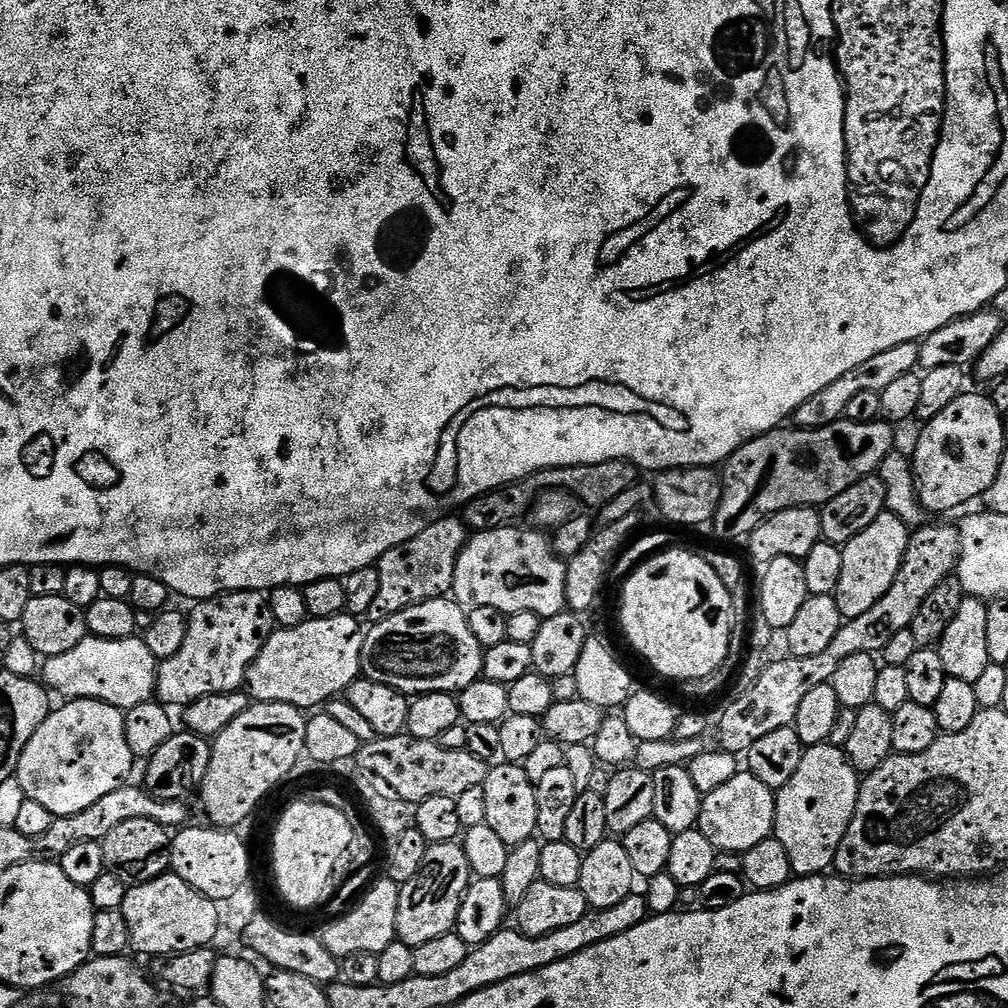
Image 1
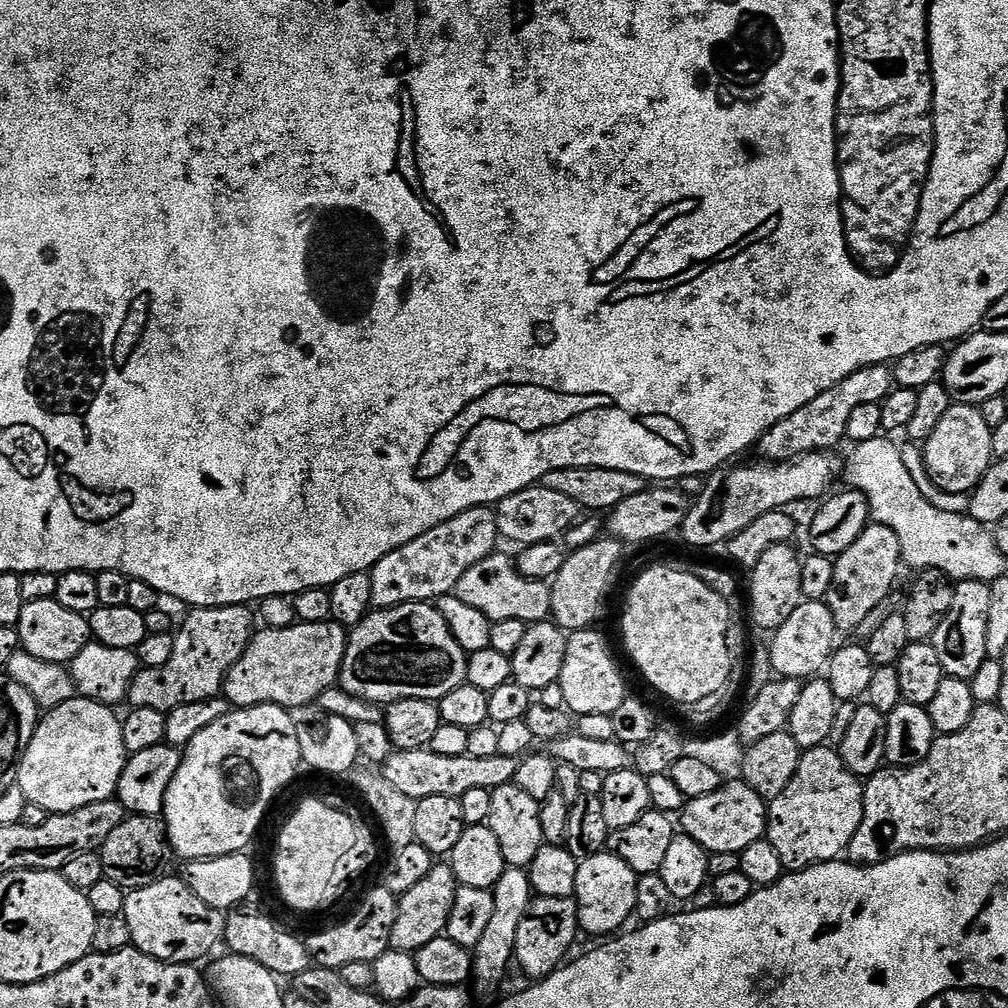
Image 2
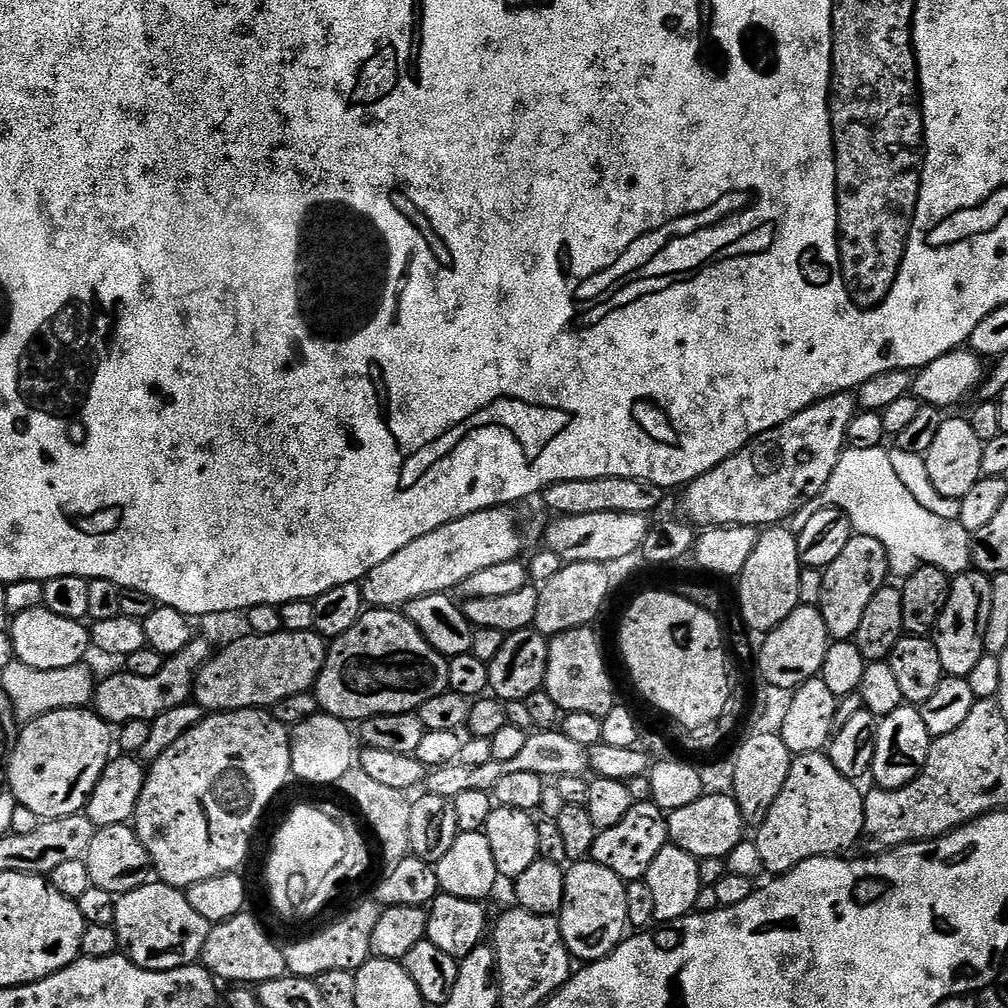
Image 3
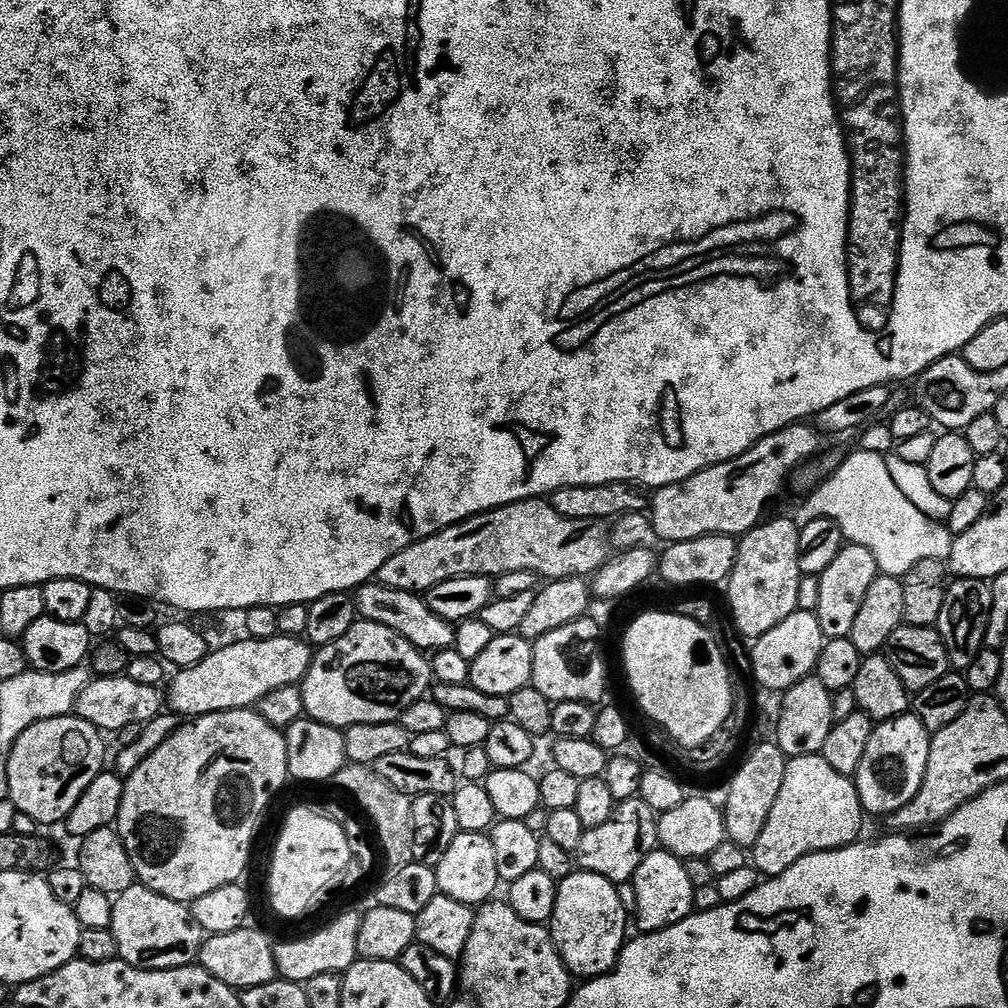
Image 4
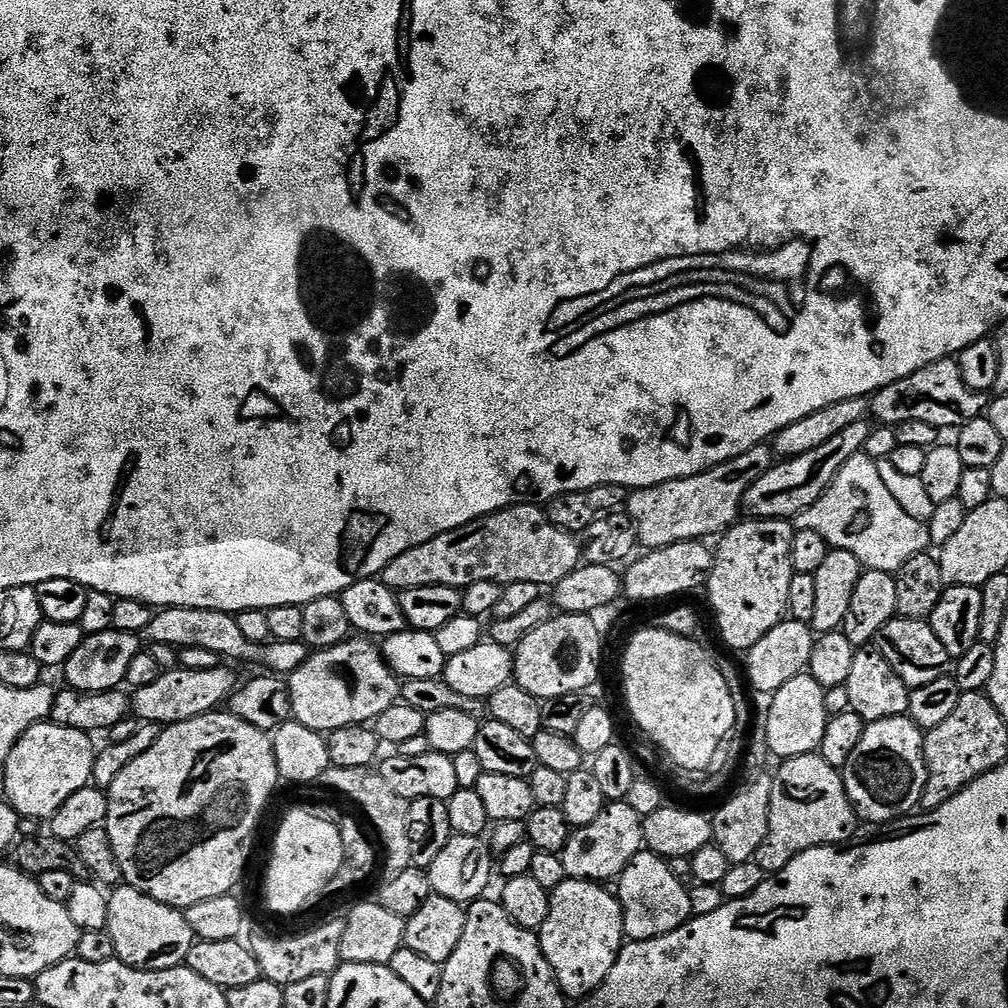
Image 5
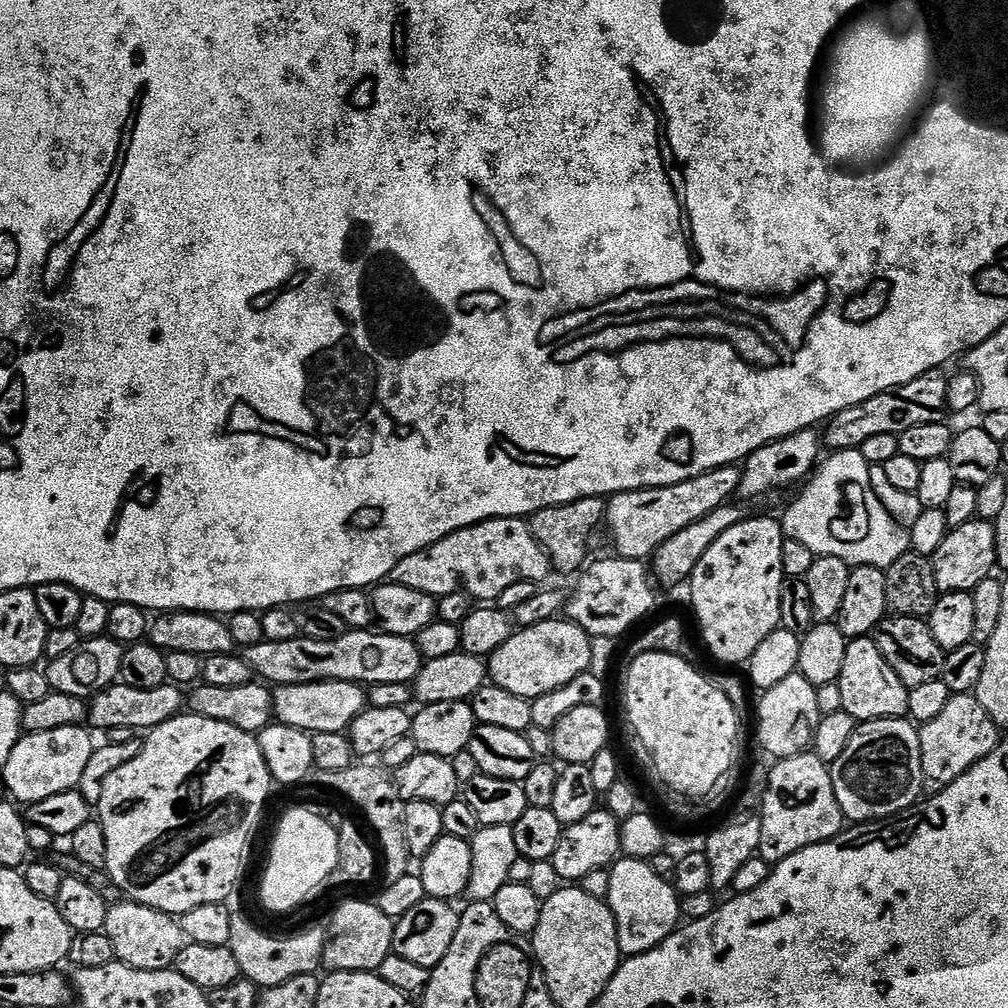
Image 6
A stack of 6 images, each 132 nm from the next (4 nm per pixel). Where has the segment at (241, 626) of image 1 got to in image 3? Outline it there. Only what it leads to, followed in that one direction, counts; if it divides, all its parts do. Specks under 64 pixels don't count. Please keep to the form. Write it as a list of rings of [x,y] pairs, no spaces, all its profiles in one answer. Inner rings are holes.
[[[194,638],[190,646],[186,646],[186,650],[167,657],[162,670],[158,670],[158,674],[153,674],[150,678],[138,678],[138,674],[120,670],[95,685],[94,711],[110,726],[156,720],[166,714],[166,710],[174,710],[174,706],[182,706],[193,699],[192,688],[196,685],[196,675],[213,655],[214,647],[212,648],[210,641]]]

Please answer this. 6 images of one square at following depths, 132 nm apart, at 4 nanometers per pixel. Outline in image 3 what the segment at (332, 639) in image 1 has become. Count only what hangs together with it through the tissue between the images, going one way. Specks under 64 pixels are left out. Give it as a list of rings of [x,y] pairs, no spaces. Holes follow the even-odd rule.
[[[316,631],[279,632],[254,636],[244,634],[241,640],[217,651],[201,666],[192,688],[195,703],[205,713],[241,712],[243,708],[268,710],[294,694],[309,691],[320,677],[328,657],[329,645]]]

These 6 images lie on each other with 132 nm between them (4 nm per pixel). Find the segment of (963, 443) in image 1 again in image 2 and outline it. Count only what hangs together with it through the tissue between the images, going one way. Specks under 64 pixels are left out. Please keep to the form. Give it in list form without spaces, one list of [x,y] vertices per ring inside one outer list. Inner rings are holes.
[[[953,403],[952,408],[946,410],[934,434],[930,434],[930,438],[922,444],[926,470],[939,488],[947,492],[966,493],[977,488],[994,462],[992,429],[986,426],[986,418],[982,418],[979,407]]]

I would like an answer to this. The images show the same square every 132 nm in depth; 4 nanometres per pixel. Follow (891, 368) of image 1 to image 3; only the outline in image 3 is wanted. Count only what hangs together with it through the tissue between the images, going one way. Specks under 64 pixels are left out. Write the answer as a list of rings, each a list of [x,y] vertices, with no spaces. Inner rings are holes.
[[[840,392],[836,396],[828,396],[824,400],[820,400],[817,404],[812,404],[806,410],[802,410],[794,418],[790,418],[786,422],[782,422],[778,427],[771,428],[769,432],[764,432],[761,436],[757,436],[742,450],[735,452],[730,458],[726,458],[726,462],[722,462],[718,466],[714,466],[710,471],[703,472],[698,478],[694,478],[683,489],[684,492],[684,512],[683,515],[687,517],[693,525],[699,526],[701,529],[706,528],[721,528],[722,526],[730,526],[731,524],[741,524],[742,526],[754,526],[760,528],[761,526],[780,526],[785,522],[791,521],[795,512],[802,510],[802,506],[806,506],[811,500],[817,499],[824,488],[830,482],[830,478],[834,474],[834,470],[840,461],[840,455],[844,453],[846,441],[848,438],[848,427],[850,422],[856,416],[858,411],[858,400],[852,392]]]

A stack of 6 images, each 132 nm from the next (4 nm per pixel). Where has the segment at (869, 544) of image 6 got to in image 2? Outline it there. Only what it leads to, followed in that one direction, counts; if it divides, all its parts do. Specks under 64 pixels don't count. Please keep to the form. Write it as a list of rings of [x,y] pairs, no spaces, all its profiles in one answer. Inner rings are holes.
[[[875,436],[870,442],[862,442],[851,450],[852,457],[846,460],[847,487],[858,491],[866,498],[871,519],[882,526],[890,526],[898,534],[900,559],[915,570],[933,568],[942,570],[953,582],[961,580],[983,580],[991,582],[1005,575],[1005,556],[996,545],[996,537],[985,525],[978,523],[973,516],[967,515],[969,493],[947,492],[937,486],[926,470],[923,451],[915,443],[905,443],[901,450],[895,439]]]

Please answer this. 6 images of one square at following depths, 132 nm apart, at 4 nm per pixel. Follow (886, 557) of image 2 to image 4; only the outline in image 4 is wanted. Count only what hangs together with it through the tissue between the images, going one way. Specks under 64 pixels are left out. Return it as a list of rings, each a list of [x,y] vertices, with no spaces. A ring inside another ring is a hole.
[[[845,543],[838,558],[826,566],[826,570],[819,577],[818,606],[815,614],[818,618],[818,626],[822,626],[822,634],[825,641],[849,639],[854,630],[854,618],[858,618],[858,610],[866,598],[874,578],[881,575],[878,562],[866,546]]]

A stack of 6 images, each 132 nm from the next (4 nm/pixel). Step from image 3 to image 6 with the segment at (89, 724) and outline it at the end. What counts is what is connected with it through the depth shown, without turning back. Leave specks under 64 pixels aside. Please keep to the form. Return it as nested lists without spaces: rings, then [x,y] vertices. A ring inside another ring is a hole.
[[[62,726],[58,730],[21,735],[14,750],[10,750],[10,758],[2,765],[4,784],[13,796],[9,797],[17,805],[31,806],[46,802],[46,798],[54,798],[56,794],[79,789],[82,770],[86,770],[86,762],[90,762],[94,751],[91,734],[84,726]]]

